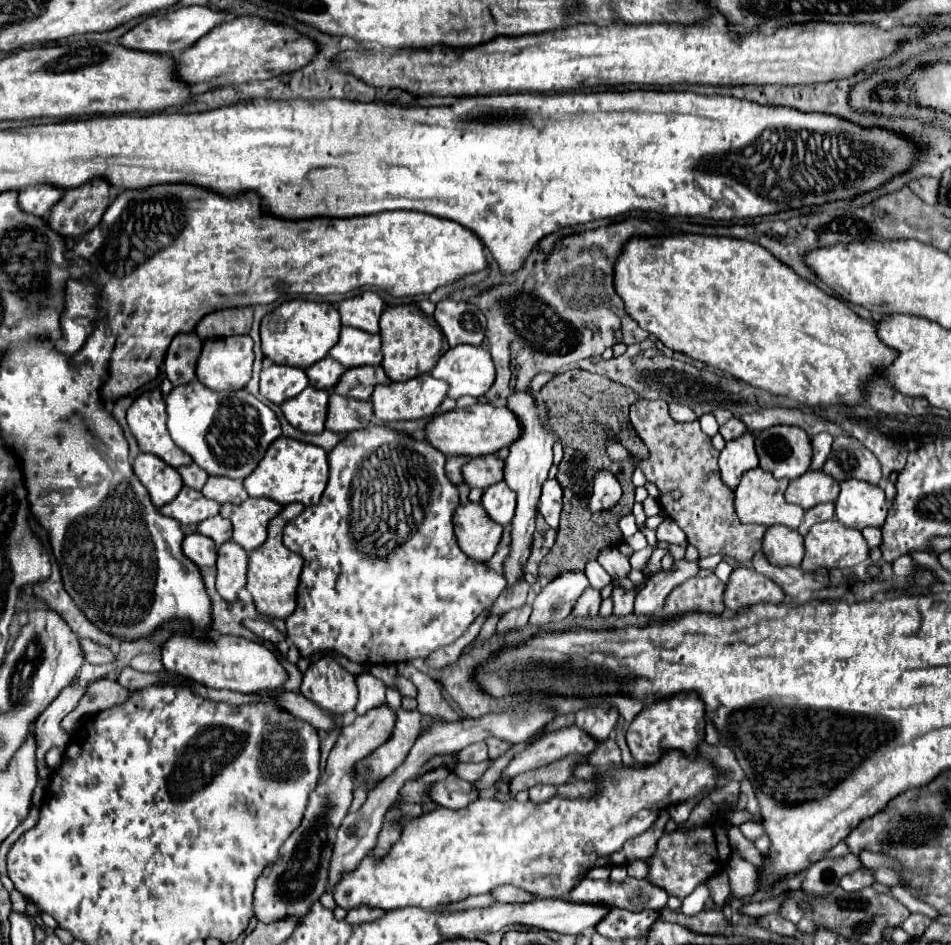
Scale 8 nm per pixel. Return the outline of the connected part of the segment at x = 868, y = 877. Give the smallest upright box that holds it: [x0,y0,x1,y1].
[840,868,874,892]

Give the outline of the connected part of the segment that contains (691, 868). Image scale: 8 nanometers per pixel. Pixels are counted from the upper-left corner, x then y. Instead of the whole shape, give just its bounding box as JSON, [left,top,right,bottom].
[648,824,730,898]

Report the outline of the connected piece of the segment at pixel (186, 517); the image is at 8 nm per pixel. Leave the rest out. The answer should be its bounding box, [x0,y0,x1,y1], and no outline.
[160,486,220,524]

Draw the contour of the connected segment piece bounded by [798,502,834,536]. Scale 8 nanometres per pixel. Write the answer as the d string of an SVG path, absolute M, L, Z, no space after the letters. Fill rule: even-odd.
M828 502L828 504L820 504L820 506L814 506L812 510L806 512L806 520L800 524L798 532L802 536L808 534L810 526L814 526L816 522L824 522L824 520L832 520L834 518L834 502Z

